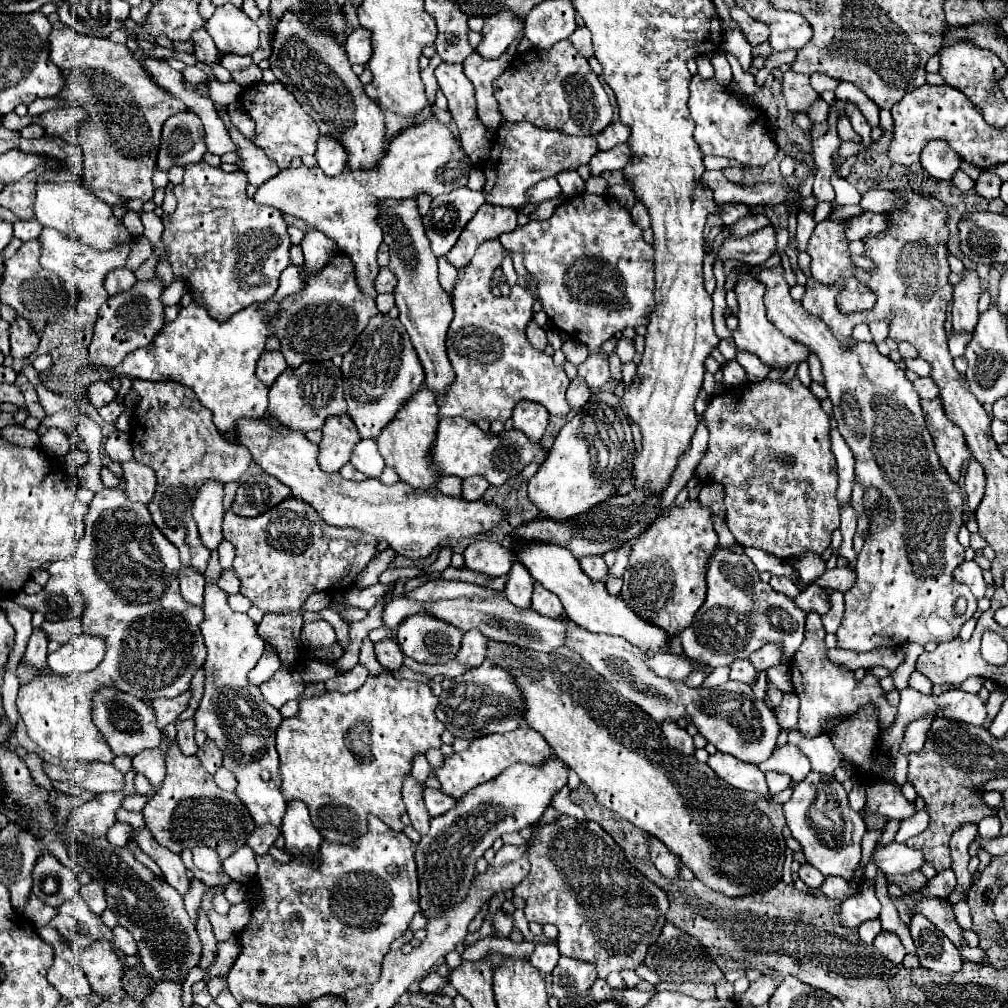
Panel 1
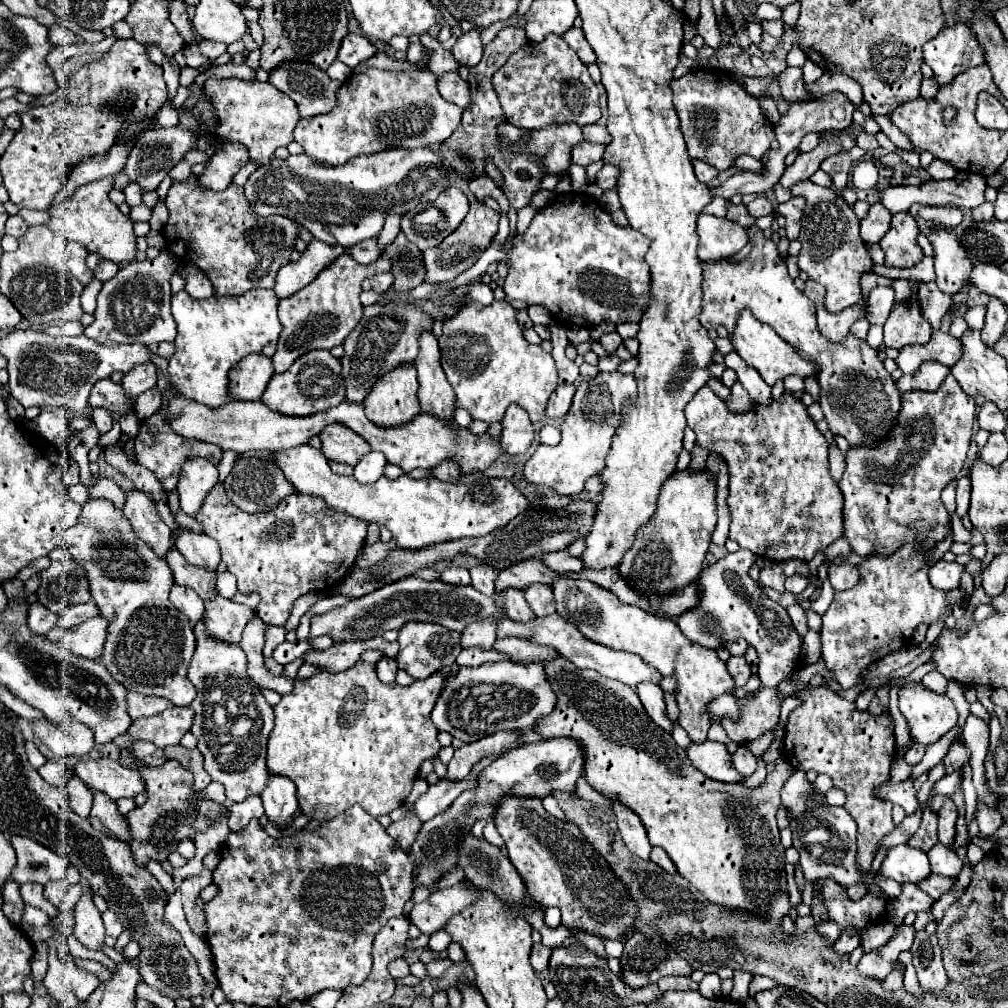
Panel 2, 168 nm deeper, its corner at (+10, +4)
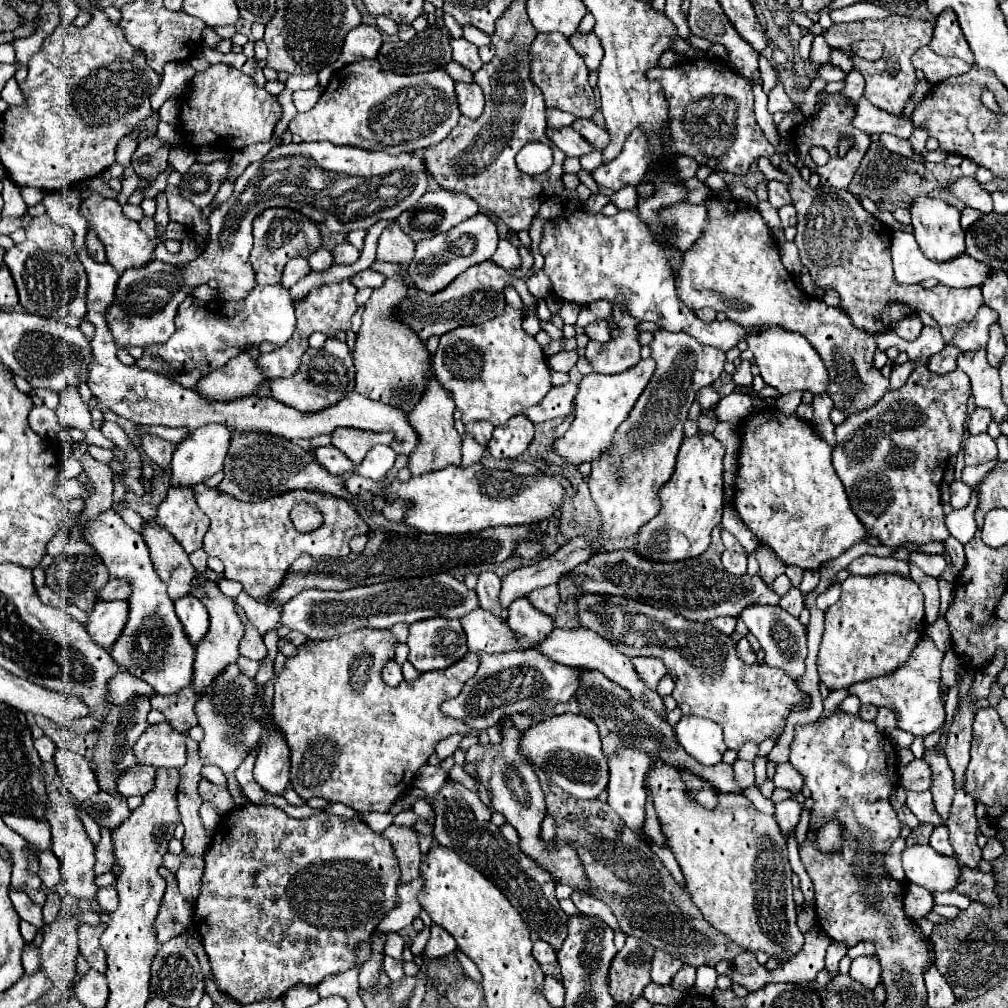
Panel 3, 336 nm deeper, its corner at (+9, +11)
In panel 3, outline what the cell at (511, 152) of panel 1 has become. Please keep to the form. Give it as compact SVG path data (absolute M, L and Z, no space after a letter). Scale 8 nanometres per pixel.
M548 109L546 117L548 117L548 127L550 129L572 127L574 121L576 121L576 117L572 113L566 113L566 111L560 111L560 109Z

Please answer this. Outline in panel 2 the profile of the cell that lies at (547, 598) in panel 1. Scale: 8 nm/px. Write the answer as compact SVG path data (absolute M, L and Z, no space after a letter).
M533 584L525 590L525 598L533 612L537 616L549 616L555 612L555 602L553 602L553 590L549 586Z

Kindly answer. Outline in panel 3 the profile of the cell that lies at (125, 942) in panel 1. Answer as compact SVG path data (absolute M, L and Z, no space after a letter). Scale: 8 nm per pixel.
M114 887L98 889L98 897L96 899L102 905L102 909L106 909L108 913L114 913L114 909L118 907L118 893L114 893Z

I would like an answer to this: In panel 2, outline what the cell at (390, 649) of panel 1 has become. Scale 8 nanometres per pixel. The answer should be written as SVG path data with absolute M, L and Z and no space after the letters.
M383 658L383 660L377 662L377 676L385 684L393 684L395 682L395 674L397 674L397 662L393 658Z

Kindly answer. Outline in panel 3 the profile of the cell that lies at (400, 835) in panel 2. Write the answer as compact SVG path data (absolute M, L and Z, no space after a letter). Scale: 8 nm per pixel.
M390 825L382 831L382 837L386 837L394 853L400 861L400 871L402 871L402 883L418 879L420 877L420 849L418 849L418 835L414 827L398 827Z

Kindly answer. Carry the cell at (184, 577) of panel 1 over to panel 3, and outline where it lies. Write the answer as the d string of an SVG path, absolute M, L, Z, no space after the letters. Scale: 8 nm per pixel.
M180 597L178 601L174 601L176 607L176 615L182 621L186 635L190 639L192 645L196 645L208 631L208 611L202 605L200 599L196 597Z

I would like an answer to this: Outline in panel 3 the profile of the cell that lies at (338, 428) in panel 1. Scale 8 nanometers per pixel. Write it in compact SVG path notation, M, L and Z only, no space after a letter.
M334 429L332 445L338 447L352 463L360 463L364 455L370 451L370 447L382 443L390 445L392 433L372 433L372 431L362 431L362 429Z

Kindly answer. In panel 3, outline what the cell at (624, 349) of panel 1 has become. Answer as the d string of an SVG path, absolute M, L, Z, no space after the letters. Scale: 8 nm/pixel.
M594 321L594 323L590 323L586 327L586 335L592 341L598 341L598 343L610 341L610 325L608 325L608 321Z

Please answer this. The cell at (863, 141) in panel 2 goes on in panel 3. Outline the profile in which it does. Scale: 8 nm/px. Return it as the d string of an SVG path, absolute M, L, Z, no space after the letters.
M883 133L880 135L880 142L885 146L889 151L894 152L902 157L910 157L910 159L916 159L920 163L924 163L922 157L914 155L912 147L910 147L909 140L900 139L894 135Z

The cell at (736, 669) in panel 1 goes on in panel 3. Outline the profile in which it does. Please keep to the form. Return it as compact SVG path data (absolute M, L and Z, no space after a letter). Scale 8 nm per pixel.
M740 639L736 649L738 649L738 657L740 657L746 665L754 665L754 663L756 663L756 653L752 651L752 647L750 647L748 639Z

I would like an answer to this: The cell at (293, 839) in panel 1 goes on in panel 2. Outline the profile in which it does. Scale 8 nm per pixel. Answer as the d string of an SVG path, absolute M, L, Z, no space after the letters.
M271 774L269 782L261 790L261 800L265 806L265 814L269 820L273 820L279 826L285 826L285 822L297 812L299 804L295 798L295 784L293 780L285 776Z

